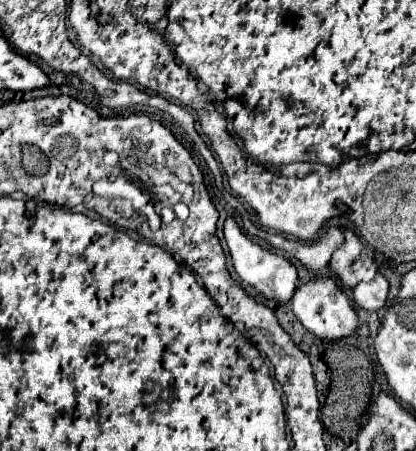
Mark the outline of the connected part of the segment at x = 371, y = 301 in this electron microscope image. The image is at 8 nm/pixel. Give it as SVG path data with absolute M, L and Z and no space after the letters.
M377 273L373 281L355 285L353 299L359 307L363 307L367 311L379 311L385 305L387 293L389 293L389 283L381 273Z

